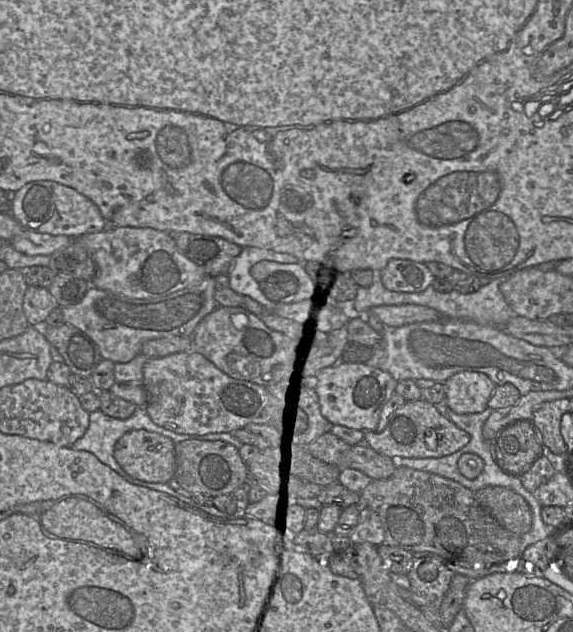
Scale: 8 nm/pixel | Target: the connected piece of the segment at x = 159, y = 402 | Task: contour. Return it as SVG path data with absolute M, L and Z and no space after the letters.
M195 351L149 358L143 366L142 386L147 393L144 408L153 423L176 434L229 433L248 424L270 426L272 398L267 389L231 378Z

